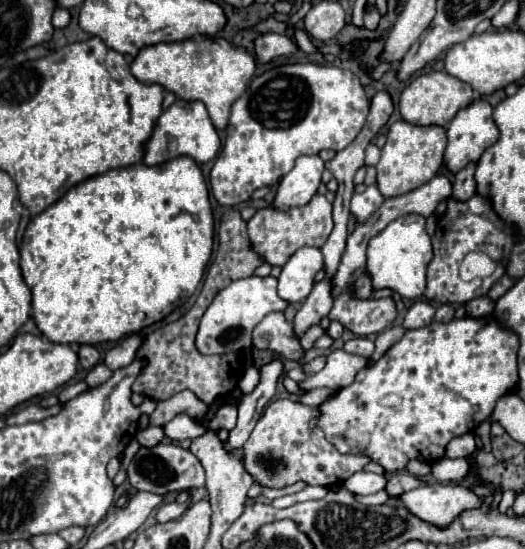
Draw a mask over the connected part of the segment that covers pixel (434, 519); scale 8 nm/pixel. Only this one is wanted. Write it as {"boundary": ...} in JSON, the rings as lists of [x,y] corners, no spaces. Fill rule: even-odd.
{"boundary":[[[424,485],[404,493],[402,503],[422,521],[446,529],[466,509],[478,509],[482,499],[462,485]]]}

